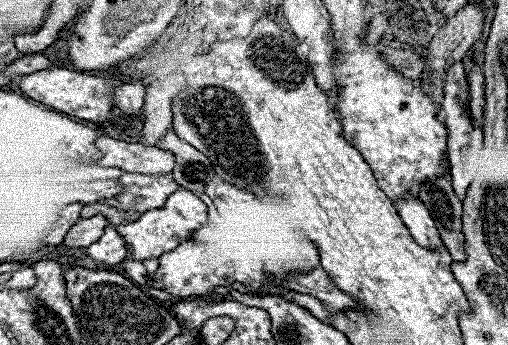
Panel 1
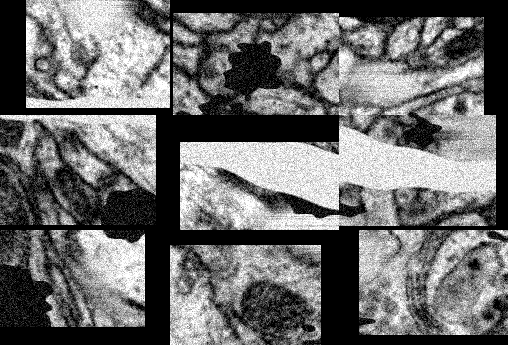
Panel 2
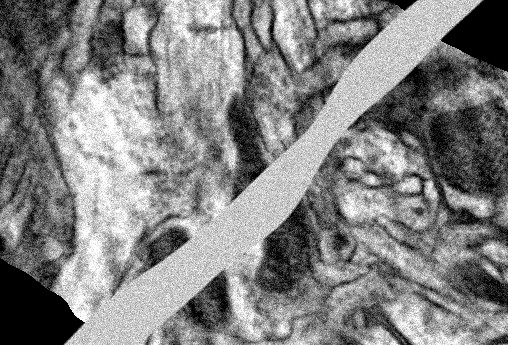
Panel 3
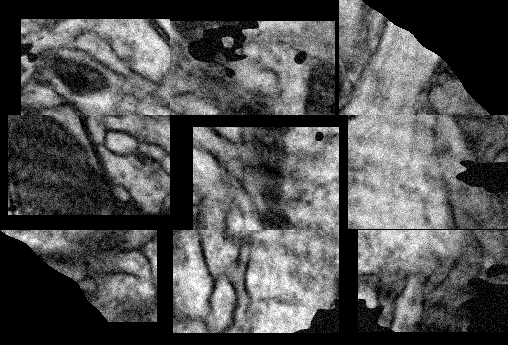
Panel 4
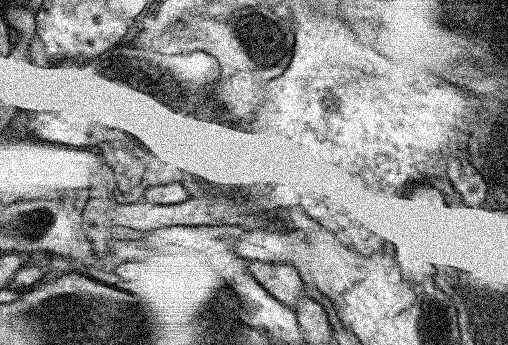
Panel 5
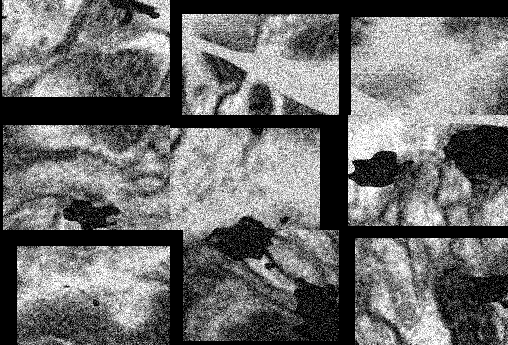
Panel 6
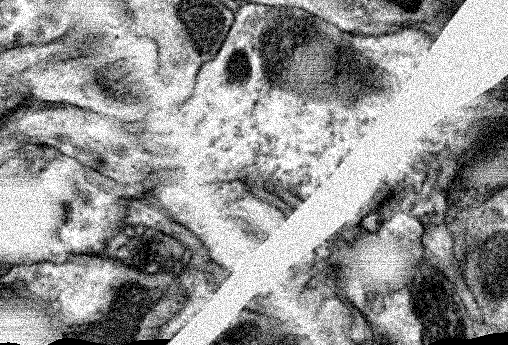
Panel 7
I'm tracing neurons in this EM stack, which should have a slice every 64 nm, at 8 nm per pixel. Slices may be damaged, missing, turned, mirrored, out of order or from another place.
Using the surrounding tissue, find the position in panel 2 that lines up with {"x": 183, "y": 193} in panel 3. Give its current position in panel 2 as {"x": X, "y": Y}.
{"x": 221, "y": 254}

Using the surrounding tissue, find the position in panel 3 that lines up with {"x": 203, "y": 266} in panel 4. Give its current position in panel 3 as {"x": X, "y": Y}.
{"x": 283, "y": 49}

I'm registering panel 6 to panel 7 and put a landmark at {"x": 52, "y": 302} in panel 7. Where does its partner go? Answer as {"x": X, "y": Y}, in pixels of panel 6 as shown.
{"x": 100, "y": 317}

